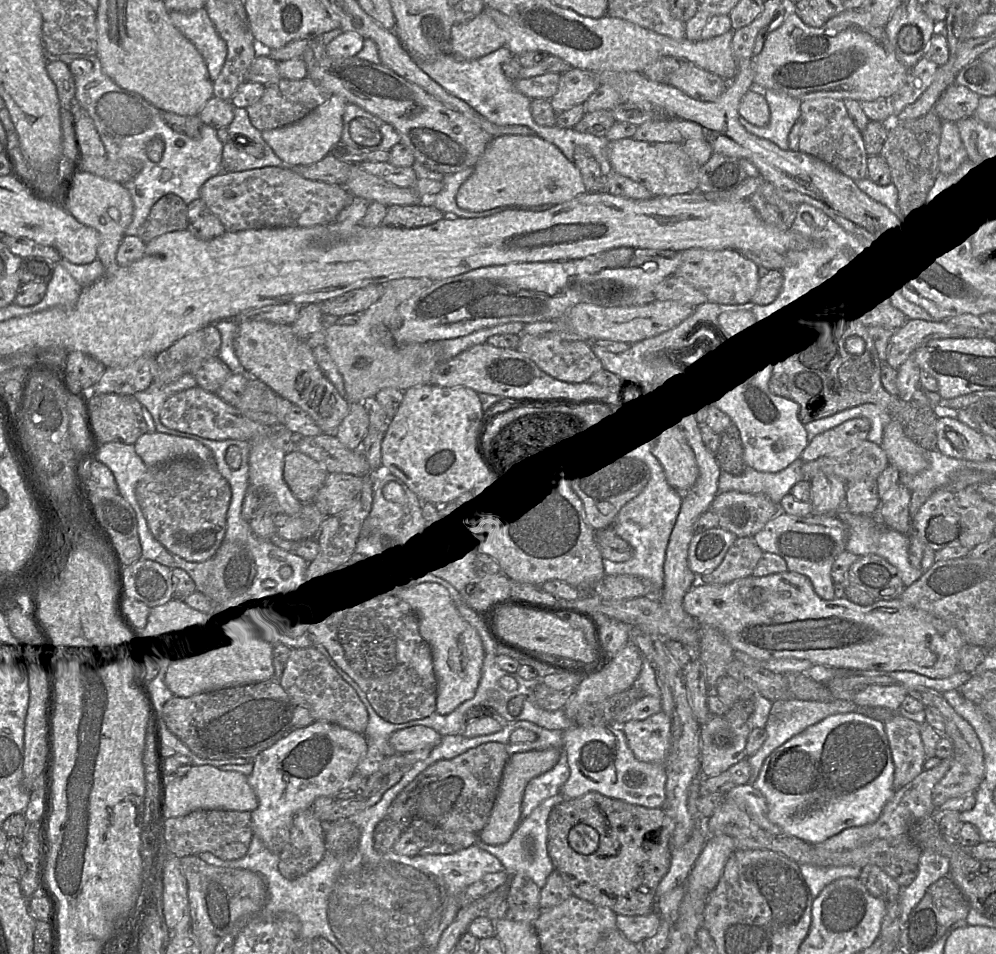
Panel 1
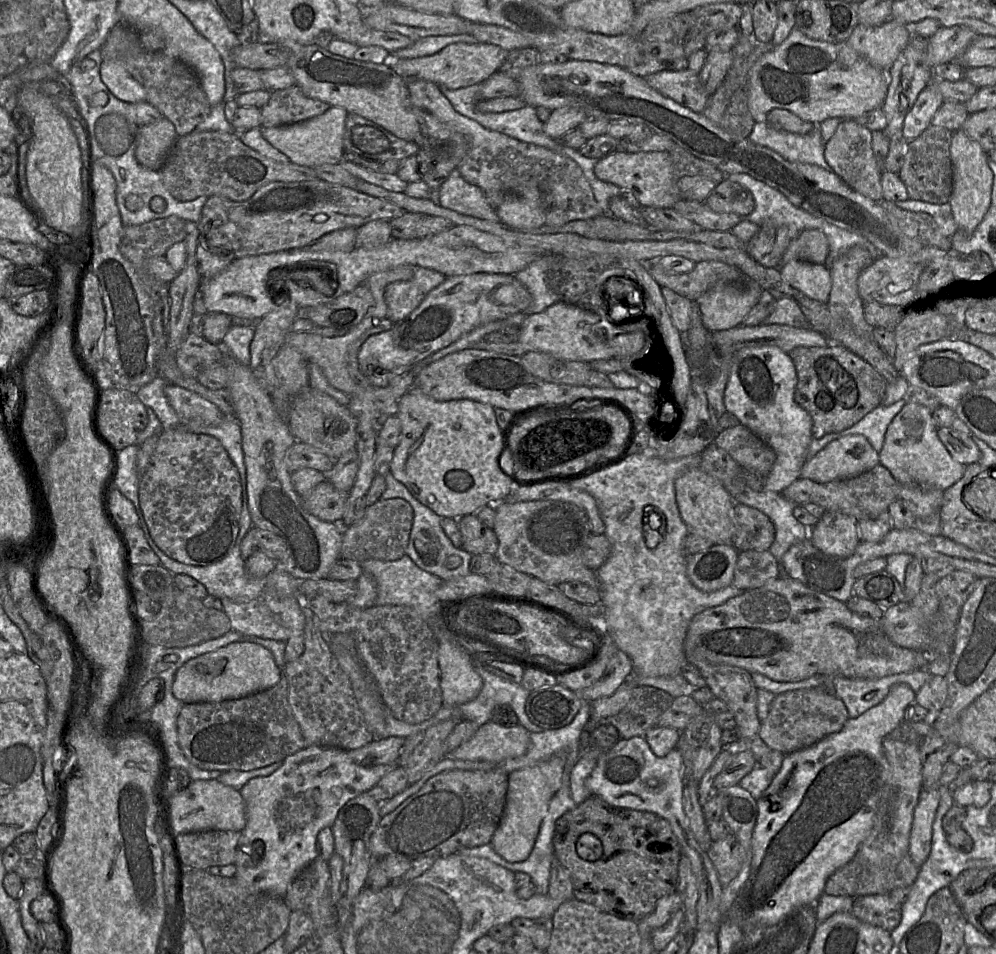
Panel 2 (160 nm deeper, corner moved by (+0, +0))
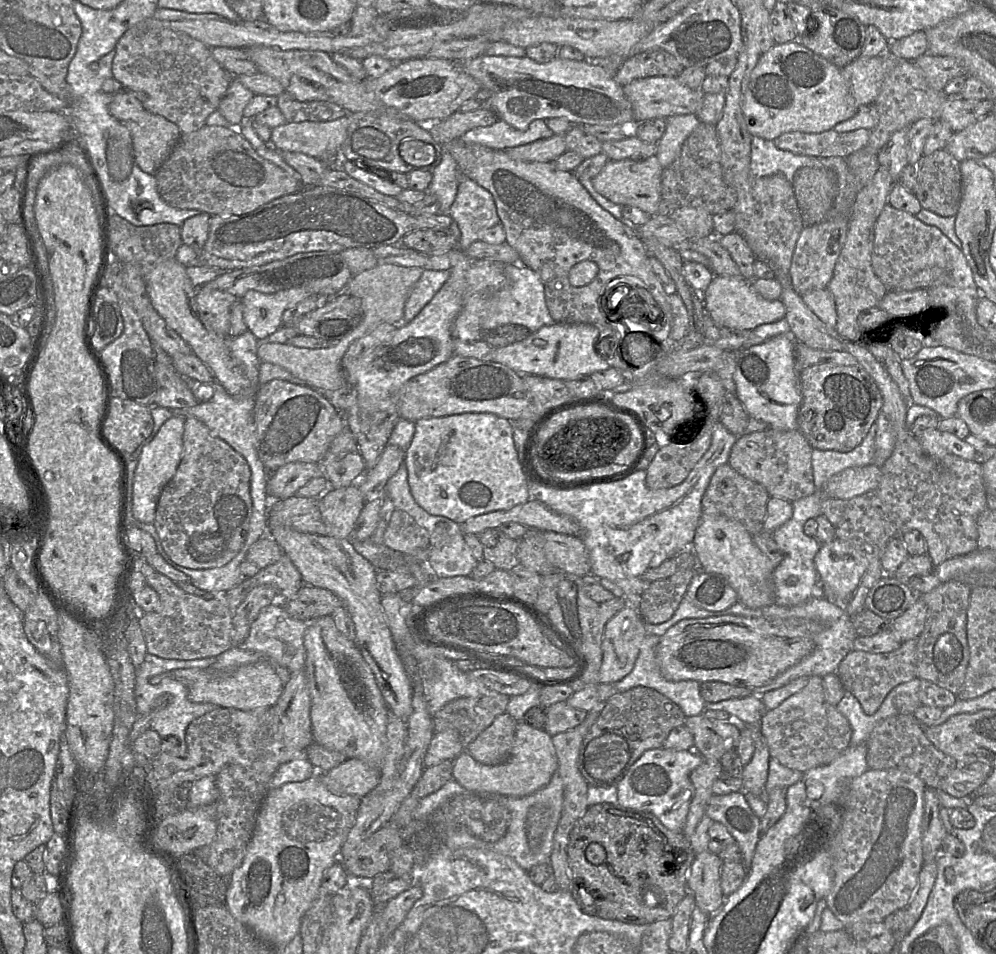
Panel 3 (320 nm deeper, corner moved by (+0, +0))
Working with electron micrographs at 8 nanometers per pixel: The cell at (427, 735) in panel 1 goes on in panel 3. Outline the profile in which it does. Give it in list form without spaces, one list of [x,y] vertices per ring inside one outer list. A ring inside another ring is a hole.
[[[351,758],[323,772],[324,786],[335,795],[365,797],[380,781],[380,769],[367,762]]]

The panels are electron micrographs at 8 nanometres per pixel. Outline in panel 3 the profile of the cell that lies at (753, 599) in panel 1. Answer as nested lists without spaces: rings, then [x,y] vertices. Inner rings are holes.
[[[736,615],[684,619],[660,637],[656,660],[669,681],[720,681],[748,689],[760,688],[813,649],[813,626],[805,619],[768,620]]]

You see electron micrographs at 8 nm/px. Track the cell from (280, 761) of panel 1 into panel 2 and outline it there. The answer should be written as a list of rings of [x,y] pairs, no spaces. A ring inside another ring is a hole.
[[[306,746],[298,752],[285,758],[280,767],[272,774],[263,777],[256,777],[250,779],[240,790],[242,798],[245,803],[246,810],[246,825],[241,831],[241,836],[238,841],[235,857],[236,872],[235,877],[239,883],[250,891],[260,891],[262,893],[270,894],[276,897],[284,898],[289,885],[297,877],[297,875],[314,859],[319,856],[317,847],[317,835],[326,827],[332,827],[339,810],[351,799],[368,792],[373,788],[380,779],[388,772],[397,768],[397,764],[390,765],[377,765],[371,767],[361,766],[352,761],[348,755],[348,752],[338,748],[332,747],[320,747],[320,746]]]

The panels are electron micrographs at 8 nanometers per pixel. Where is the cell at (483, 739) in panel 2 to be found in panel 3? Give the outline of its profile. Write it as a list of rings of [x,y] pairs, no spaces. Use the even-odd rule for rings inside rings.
[[[518,721],[510,756],[505,762],[494,766],[484,765],[463,751],[454,759],[452,776],[463,788],[476,795],[524,797],[548,785],[557,769],[558,760],[552,736],[543,729],[538,730]]]

